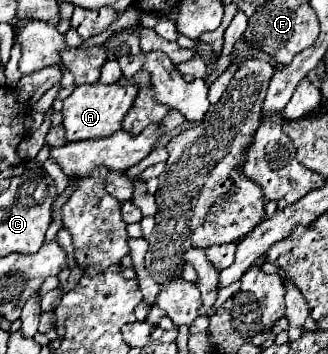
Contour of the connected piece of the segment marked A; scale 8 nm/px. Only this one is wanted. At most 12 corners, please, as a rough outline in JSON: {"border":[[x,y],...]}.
{"border":[[79,85],[63,101],[67,141],[121,129],[137,85]]}

